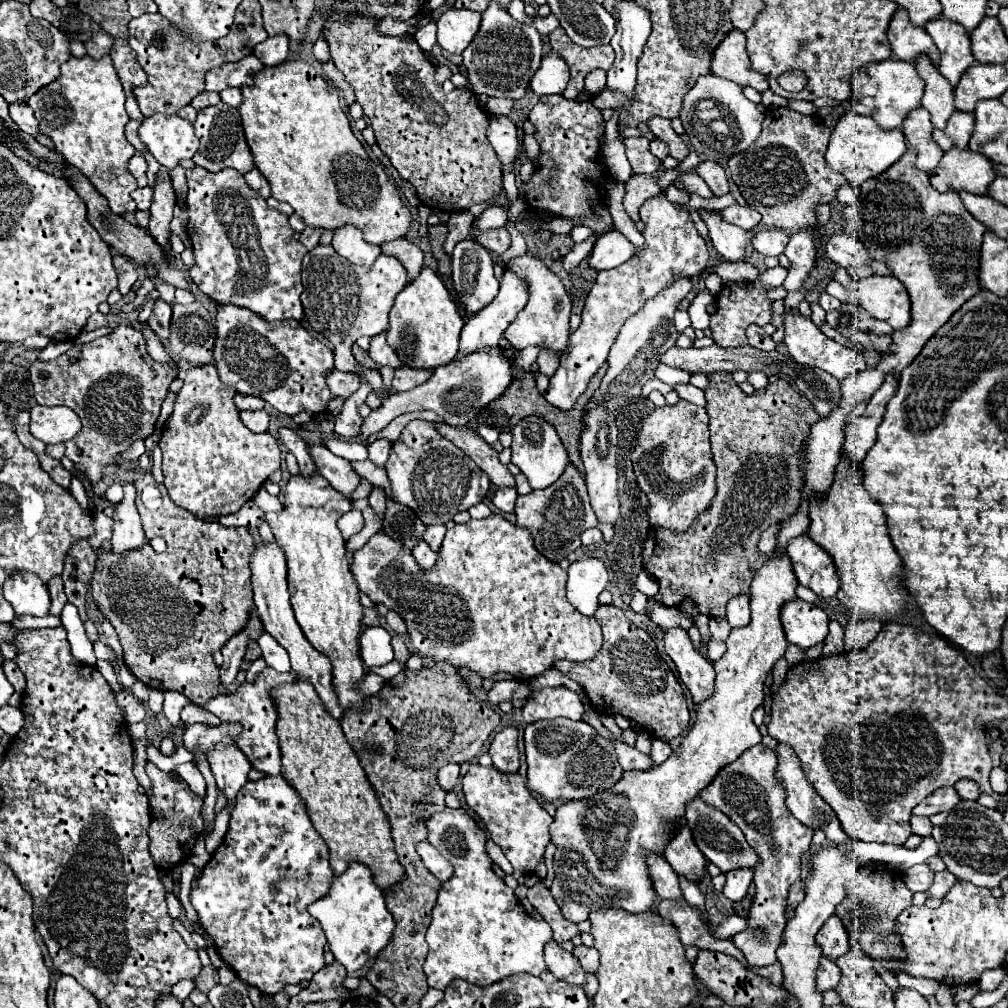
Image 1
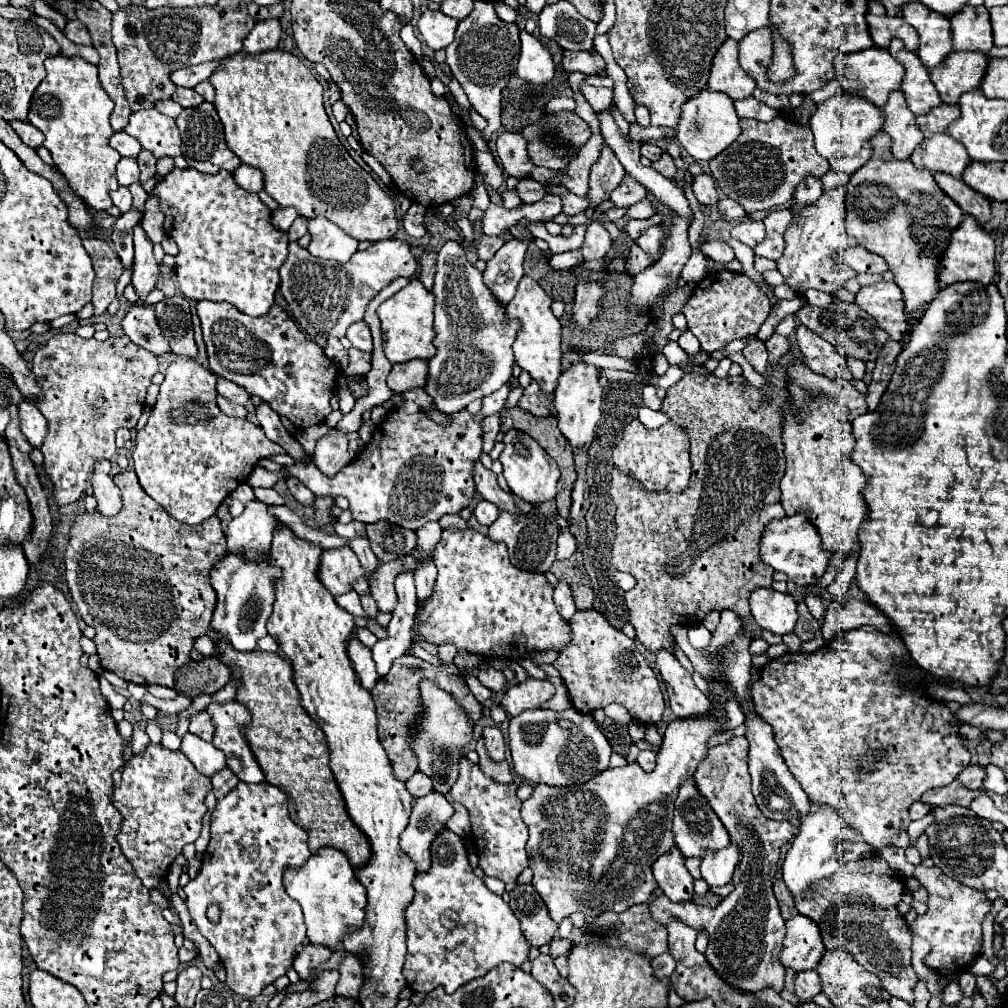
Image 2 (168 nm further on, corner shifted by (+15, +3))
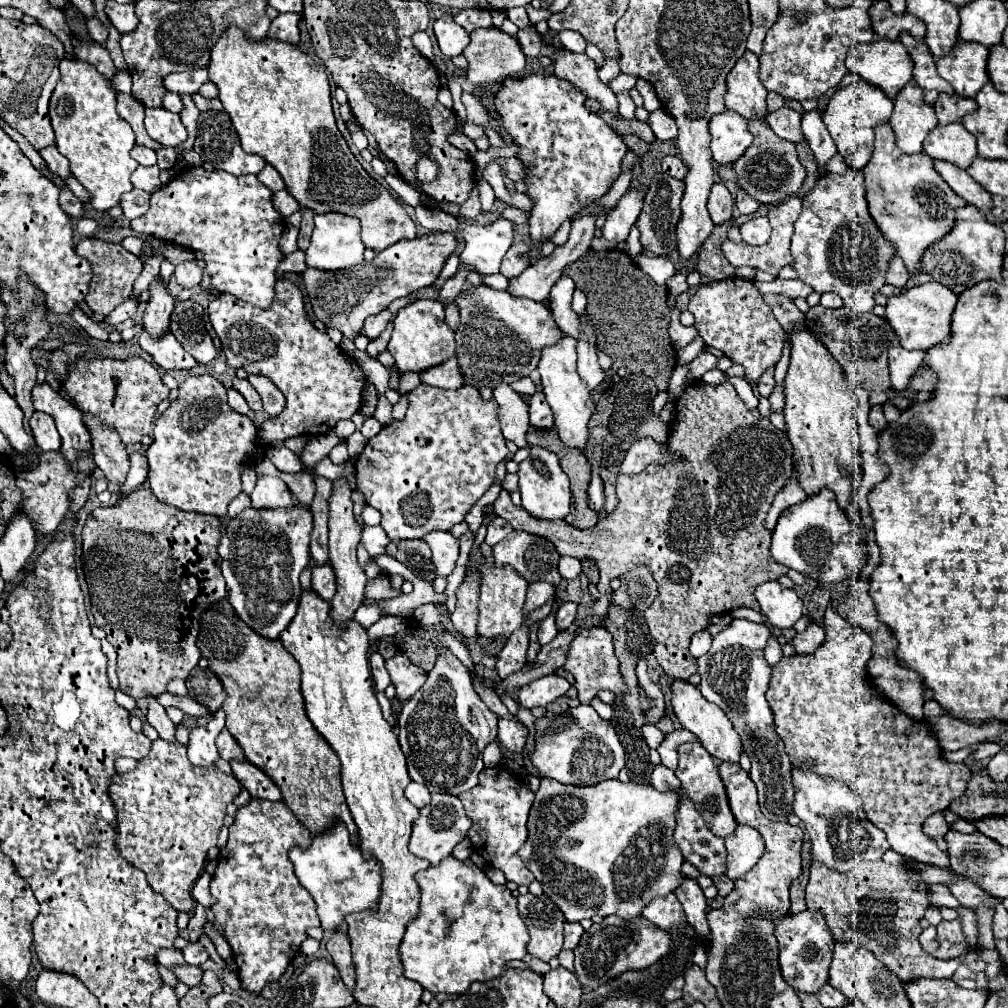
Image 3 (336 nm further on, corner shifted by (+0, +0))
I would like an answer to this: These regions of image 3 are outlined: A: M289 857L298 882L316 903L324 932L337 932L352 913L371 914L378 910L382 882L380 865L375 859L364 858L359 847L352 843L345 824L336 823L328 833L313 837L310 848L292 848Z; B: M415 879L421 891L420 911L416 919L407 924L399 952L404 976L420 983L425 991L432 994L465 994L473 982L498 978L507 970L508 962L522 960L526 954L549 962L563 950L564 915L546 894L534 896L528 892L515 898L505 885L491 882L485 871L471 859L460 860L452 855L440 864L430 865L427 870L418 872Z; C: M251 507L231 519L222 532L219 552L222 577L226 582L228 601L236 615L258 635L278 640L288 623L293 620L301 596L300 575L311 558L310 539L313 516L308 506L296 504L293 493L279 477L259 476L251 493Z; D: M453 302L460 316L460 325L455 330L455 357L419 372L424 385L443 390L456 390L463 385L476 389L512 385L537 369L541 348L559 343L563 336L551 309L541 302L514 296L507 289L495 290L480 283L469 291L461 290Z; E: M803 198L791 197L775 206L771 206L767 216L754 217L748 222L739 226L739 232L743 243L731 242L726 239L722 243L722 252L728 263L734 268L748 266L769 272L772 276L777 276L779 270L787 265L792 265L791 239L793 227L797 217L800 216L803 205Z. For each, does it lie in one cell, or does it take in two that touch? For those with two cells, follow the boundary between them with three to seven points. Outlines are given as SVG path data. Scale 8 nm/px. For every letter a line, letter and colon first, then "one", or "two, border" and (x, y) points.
A: one
B: two, border (517, 898), (519, 915), (527, 927), (528, 943), (526, 948), (528, 953)
C: two, border (296, 504), (288, 508), (250, 507)
D: two, border (455, 356), (459, 370), (463, 384)
E: two, border (767, 216), (770, 227), (768, 239), (759, 245), (743, 243)

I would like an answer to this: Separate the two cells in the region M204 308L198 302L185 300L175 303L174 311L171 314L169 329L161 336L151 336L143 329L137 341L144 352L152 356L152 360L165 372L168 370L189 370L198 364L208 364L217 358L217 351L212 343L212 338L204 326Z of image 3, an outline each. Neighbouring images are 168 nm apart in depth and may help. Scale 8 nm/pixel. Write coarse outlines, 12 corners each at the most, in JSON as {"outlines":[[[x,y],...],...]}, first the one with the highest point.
{"outlines":[[[193,299],[175,303],[169,330],[199,364],[217,358]],[[169,329],[137,341],[165,372],[189,370],[199,362]]]}

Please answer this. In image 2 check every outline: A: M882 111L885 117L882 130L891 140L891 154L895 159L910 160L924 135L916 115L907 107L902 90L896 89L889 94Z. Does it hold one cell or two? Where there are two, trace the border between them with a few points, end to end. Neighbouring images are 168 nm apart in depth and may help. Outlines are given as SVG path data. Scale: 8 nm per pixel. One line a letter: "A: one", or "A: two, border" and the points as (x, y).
A: one

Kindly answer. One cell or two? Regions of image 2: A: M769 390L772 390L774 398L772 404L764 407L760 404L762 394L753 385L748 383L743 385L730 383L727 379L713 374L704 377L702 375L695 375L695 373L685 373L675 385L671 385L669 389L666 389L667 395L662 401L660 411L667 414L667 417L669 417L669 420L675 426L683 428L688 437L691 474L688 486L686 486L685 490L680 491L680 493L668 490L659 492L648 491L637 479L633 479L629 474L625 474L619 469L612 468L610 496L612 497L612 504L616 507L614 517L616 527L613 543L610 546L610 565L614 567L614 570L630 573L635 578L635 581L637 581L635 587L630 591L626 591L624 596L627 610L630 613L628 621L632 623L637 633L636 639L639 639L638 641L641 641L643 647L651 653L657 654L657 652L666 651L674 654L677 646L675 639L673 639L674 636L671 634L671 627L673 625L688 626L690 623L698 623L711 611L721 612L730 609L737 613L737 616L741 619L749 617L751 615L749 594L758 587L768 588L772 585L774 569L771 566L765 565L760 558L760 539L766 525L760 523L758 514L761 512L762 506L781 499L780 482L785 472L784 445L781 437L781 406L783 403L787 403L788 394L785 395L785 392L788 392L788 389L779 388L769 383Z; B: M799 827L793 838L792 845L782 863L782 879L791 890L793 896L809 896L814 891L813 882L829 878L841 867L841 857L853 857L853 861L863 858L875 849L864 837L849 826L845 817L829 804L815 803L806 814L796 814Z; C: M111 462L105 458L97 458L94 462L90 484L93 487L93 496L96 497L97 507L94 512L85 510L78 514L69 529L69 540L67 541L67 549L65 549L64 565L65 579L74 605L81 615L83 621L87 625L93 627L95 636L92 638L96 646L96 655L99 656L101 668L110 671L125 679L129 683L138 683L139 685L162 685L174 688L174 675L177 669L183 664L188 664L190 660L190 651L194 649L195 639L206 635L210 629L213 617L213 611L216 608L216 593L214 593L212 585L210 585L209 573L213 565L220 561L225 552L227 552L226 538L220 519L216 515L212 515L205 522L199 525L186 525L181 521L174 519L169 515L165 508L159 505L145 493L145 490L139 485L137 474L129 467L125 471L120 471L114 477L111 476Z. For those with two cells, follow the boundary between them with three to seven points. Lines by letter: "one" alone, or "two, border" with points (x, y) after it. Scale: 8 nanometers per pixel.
A: one
B: one
C: two, border (112, 477), (112, 481), (119, 489), (120, 508), (112, 515), (105, 515), (95, 510)

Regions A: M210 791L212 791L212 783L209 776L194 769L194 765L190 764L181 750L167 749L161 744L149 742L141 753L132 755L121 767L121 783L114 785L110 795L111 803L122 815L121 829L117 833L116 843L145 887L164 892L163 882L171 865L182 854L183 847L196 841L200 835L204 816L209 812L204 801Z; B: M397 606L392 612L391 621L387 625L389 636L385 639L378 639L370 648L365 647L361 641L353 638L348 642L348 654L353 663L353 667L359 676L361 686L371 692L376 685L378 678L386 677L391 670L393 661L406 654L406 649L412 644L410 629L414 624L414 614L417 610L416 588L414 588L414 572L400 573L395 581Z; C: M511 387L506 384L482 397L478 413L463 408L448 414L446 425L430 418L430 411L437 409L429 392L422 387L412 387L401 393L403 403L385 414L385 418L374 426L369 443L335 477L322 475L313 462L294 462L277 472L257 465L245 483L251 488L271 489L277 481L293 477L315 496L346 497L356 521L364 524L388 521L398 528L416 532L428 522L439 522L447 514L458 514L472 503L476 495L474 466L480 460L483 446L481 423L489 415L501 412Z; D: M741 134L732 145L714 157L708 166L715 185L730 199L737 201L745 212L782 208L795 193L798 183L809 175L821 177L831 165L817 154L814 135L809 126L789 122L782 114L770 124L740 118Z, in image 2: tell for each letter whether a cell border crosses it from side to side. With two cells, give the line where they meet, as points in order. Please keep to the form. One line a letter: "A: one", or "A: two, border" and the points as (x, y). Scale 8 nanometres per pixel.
A: one
B: two, border (370, 648), (369, 655), (372, 658), (378, 677)
C: one
D: one

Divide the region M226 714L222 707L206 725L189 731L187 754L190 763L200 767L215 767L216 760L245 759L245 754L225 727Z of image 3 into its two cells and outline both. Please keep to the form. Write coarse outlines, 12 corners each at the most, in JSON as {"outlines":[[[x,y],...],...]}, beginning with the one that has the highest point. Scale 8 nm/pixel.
{"outlines":[[[222,707],[206,725],[189,731],[190,763],[215,767],[216,739],[225,728]],[[228,728],[217,736],[216,747],[223,760],[245,759],[240,744]]]}

